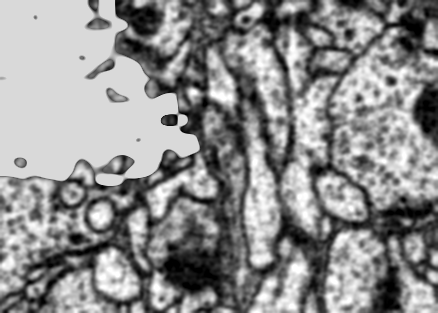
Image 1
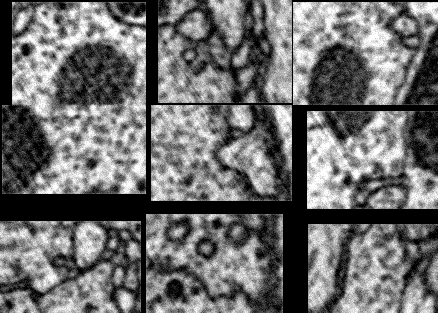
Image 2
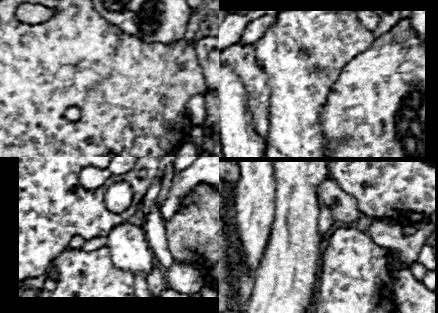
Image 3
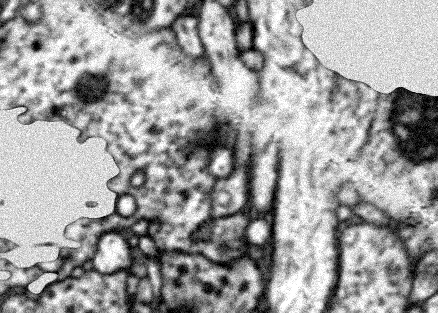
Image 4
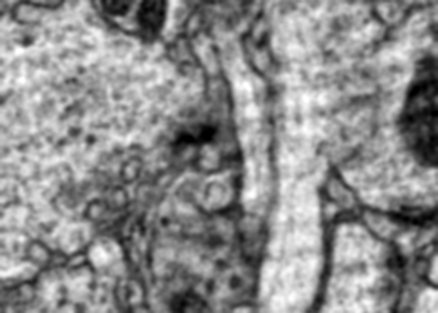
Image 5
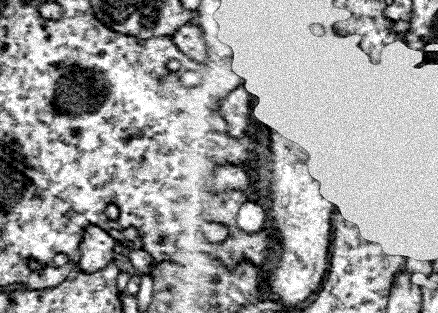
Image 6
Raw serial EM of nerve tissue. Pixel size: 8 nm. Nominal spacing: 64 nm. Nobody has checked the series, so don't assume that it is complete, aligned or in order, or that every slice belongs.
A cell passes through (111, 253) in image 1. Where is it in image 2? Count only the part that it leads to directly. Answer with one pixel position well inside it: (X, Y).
(90, 240)

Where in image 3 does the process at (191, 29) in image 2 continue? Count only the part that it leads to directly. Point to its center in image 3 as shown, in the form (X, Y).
(211, 51)

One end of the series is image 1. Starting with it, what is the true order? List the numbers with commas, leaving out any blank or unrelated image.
1, 3, 5, 4, 6, 2

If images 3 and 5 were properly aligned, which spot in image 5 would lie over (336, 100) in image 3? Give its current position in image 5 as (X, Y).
(350, 90)

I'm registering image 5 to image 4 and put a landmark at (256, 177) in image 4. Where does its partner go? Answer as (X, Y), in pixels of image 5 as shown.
(247, 171)

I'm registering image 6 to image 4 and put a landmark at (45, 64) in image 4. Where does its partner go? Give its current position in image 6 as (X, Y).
(34, 68)

